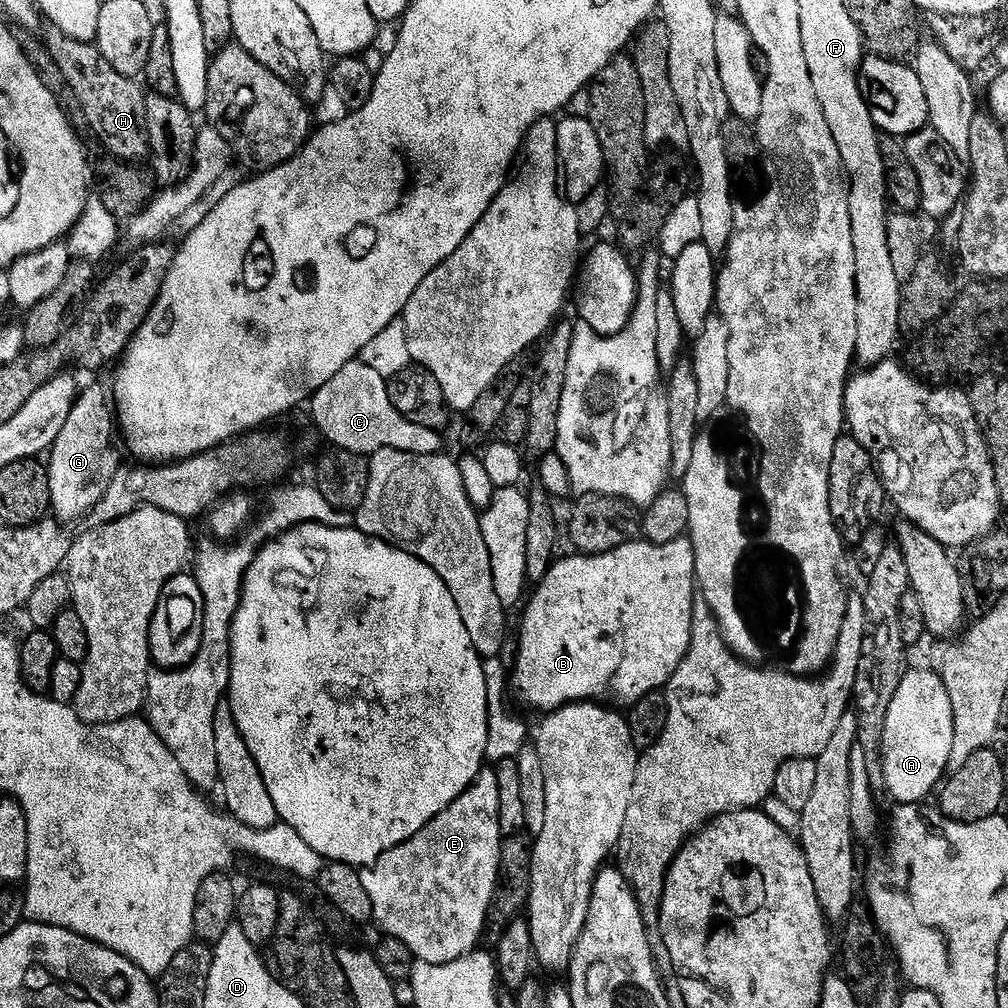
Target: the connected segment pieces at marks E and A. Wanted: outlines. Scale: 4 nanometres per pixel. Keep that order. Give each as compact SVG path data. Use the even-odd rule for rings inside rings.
M485 766L474 782L438 818L434 818L414 838L386 850L382 858L367 865L361 874L370 894L375 923L384 927L389 936L410 946L417 961L426 964L445 964L477 951L484 924L489 923L488 911L500 879L500 811L498 810L498 778L491 767Z
M924 668L905 672L898 694L894 694L894 702L890 702L890 711L886 714L886 730L882 730L880 759L884 762L883 787L888 788L897 805L927 801L927 796L941 787L949 771L950 750L954 746L954 706L950 706L950 694L946 694L939 672Z

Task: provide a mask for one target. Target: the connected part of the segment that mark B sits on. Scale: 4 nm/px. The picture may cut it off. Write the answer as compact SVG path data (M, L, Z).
M685 538L666 542L665 544L650 544L647 542L629 542L617 549L610 550L609 553L598 554L597 556L586 556L571 554L563 560L557 559L551 570L535 585L536 593L532 597L527 597L524 608L524 621L520 624L520 645L516 648L516 673L510 676L510 684L520 695L520 700L528 708L537 708L540 714L556 712L559 708L565 708L568 704L578 704L581 702L600 702L607 694L611 703L624 704L630 706L638 702L651 692L661 691L667 685L668 680L678 670L682 658L690 650L690 626L692 625L692 603L696 601L698 595L698 585L696 583L696 551L691 539Z

